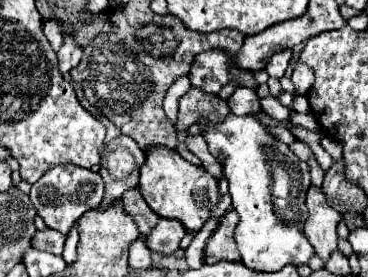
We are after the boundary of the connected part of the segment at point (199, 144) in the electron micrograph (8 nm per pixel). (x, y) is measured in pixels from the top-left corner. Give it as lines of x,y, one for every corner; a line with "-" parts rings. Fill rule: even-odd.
188,138
186,144
188,144
188,150
202,160
202,168
210,166
210,162
214,162
214,156
208,152
208,146
206,146
204,138

